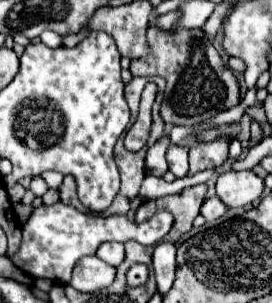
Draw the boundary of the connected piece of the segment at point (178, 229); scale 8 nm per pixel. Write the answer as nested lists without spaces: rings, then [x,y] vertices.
[[[199,184],[199,186],[185,188],[183,192],[179,192],[175,196],[147,200],[139,206],[134,219],[137,223],[142,223],[151,218],[155,212],[169,210],[175,216],[175,224],[164,240],[176,243],[185,232],[189,232],[193,228],[193,220],[197,218],[199,208],[205,200],[205,192],[207,192],[207,186]]]

